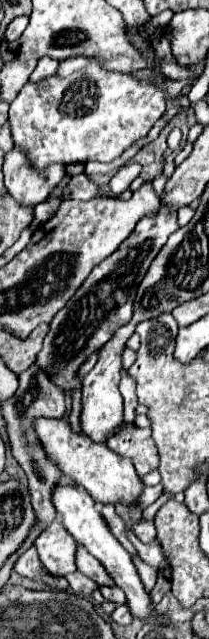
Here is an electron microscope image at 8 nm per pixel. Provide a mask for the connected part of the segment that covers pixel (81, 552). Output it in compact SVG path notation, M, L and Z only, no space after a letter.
M78 547L76 565L78 565L80 573L94 579L98 585L114 585L114 579L106 573L104 567L100 567L100 563L96 563L96 559L92 559L92 555L88 555L88 551L84 547Z

